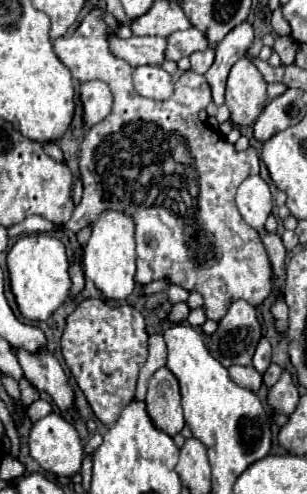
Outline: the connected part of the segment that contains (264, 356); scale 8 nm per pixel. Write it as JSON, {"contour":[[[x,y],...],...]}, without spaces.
{"contour":[[[263,336],[255,348],[255,354],[253,354],[253,366],[263,374],[267,370],[267,366],[271,364],[271,344],[269,340]]]}

